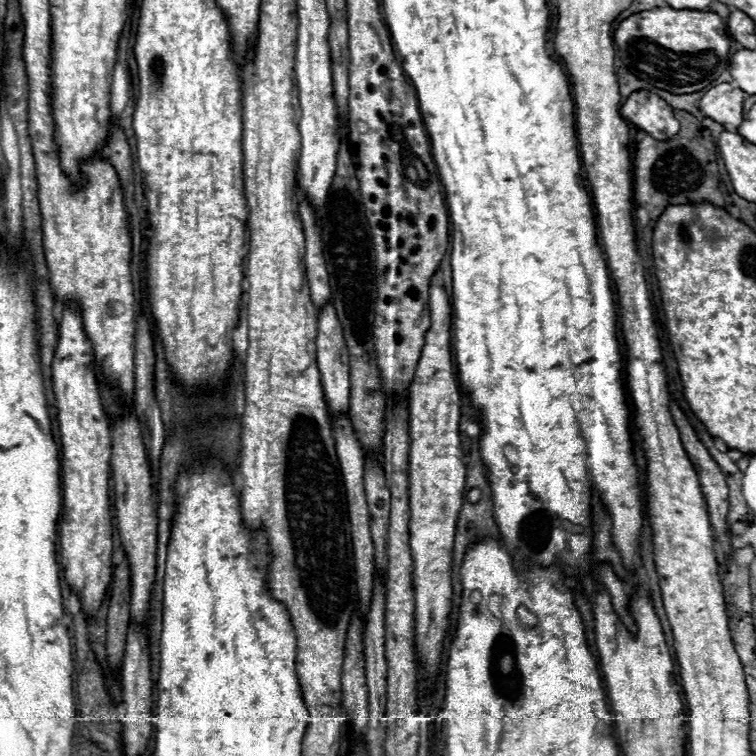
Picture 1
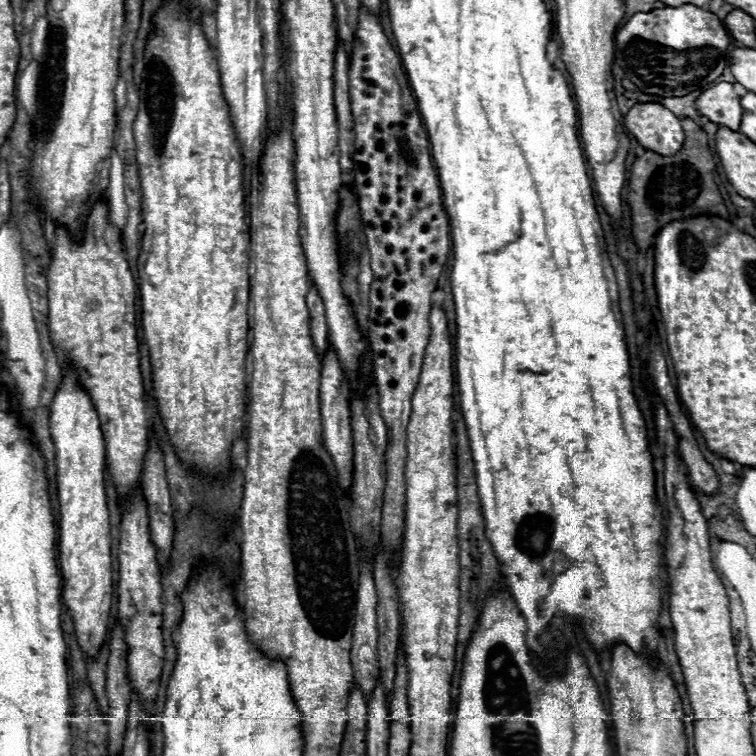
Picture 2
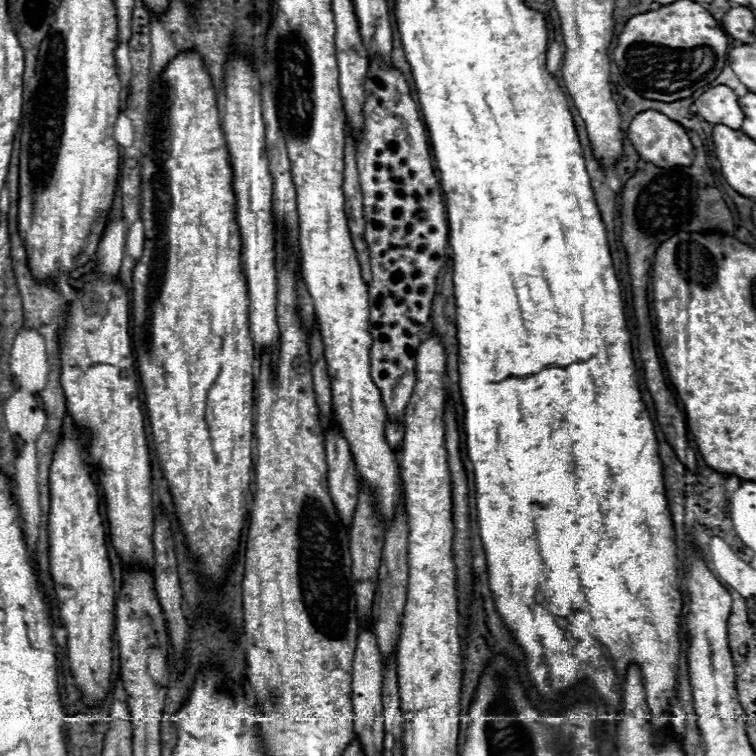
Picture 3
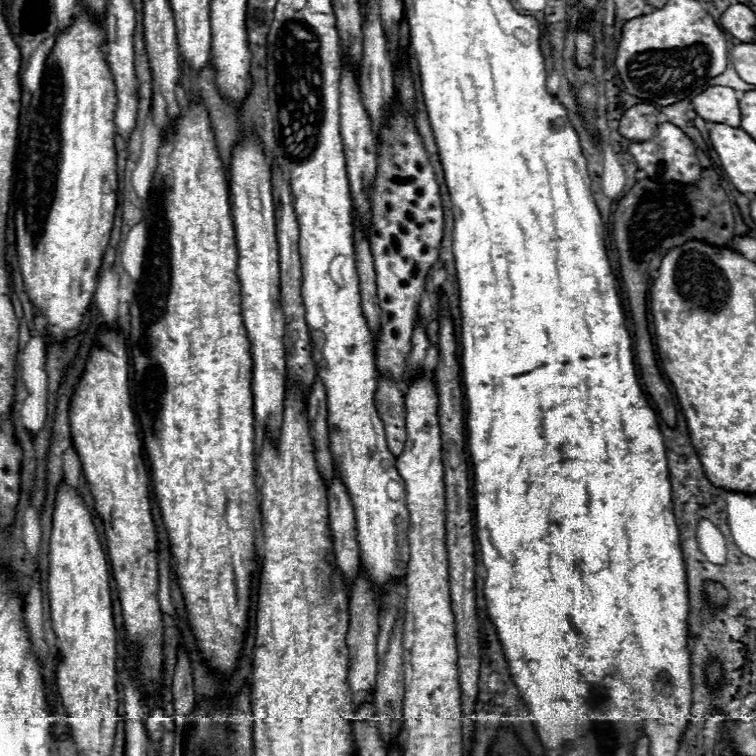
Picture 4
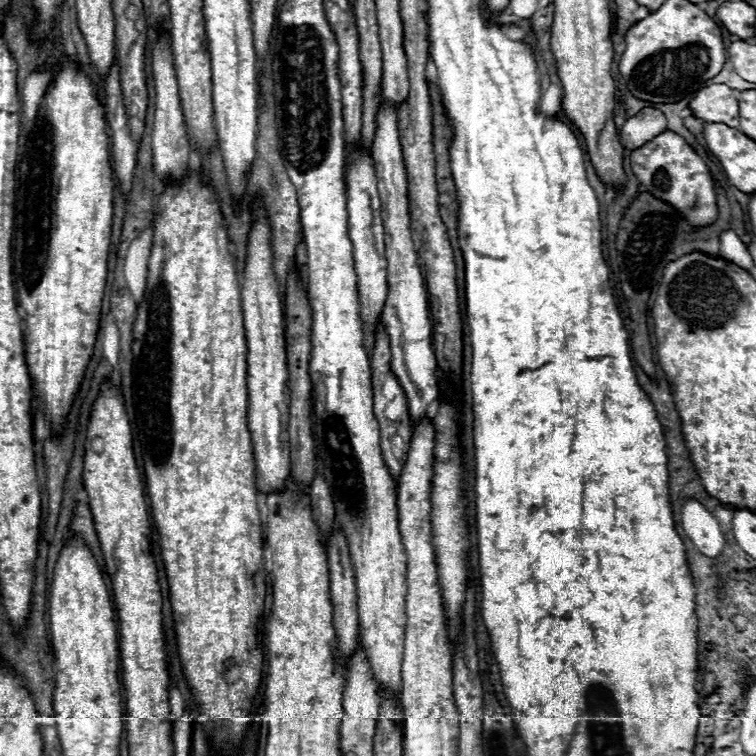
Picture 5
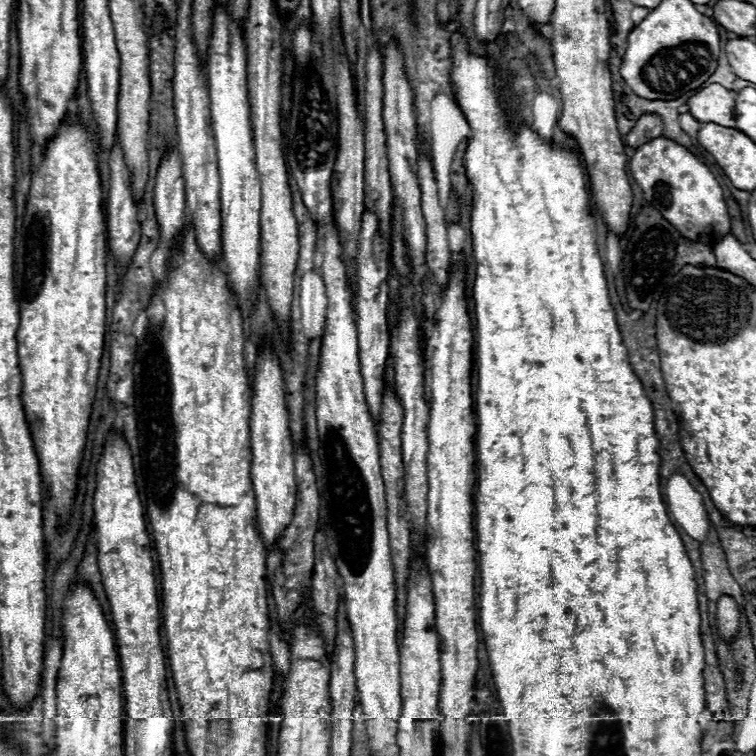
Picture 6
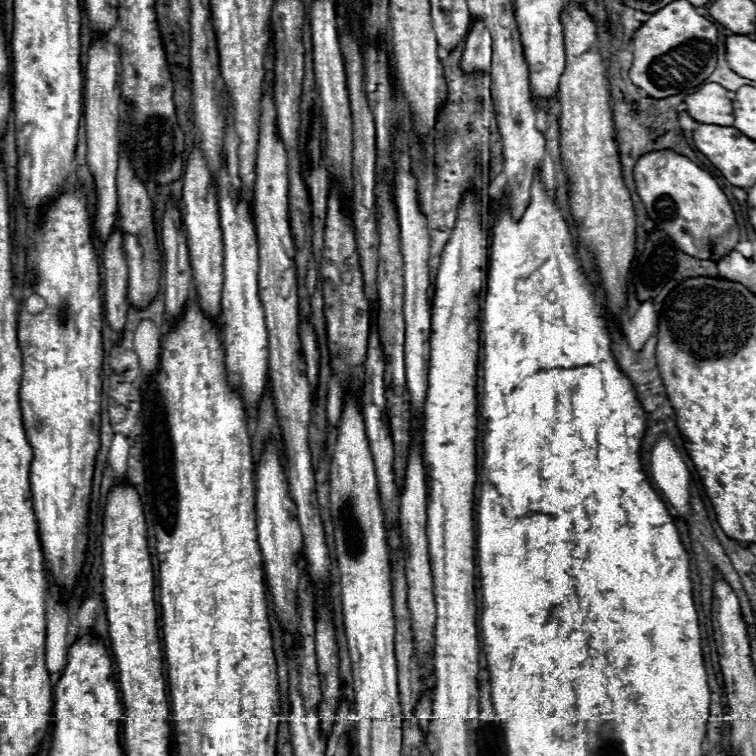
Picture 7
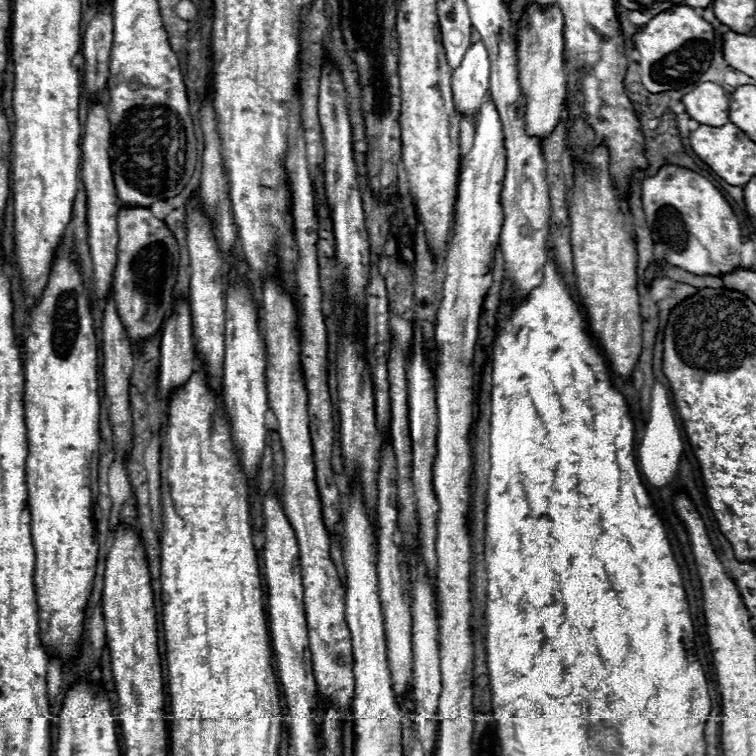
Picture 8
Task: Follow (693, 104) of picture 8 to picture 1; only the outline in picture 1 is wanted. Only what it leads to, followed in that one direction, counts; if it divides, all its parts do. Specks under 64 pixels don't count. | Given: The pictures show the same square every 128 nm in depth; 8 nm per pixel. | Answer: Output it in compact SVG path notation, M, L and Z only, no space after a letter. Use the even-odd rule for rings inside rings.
M728 82L710 88L698 102L698 108L722 126L738 128L742 122L742 102L746 94Z

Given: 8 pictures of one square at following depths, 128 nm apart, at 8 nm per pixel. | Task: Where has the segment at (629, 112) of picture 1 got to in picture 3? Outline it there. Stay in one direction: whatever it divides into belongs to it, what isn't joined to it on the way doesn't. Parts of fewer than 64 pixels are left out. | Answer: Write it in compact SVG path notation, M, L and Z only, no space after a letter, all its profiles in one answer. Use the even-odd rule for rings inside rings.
M644 110L634 116L628 128L628 140L636 148L642 160L658 166L658 168L674 168L674 166L690 166L694 162L694 148L688 132L674 120L666 118L658 110Z

